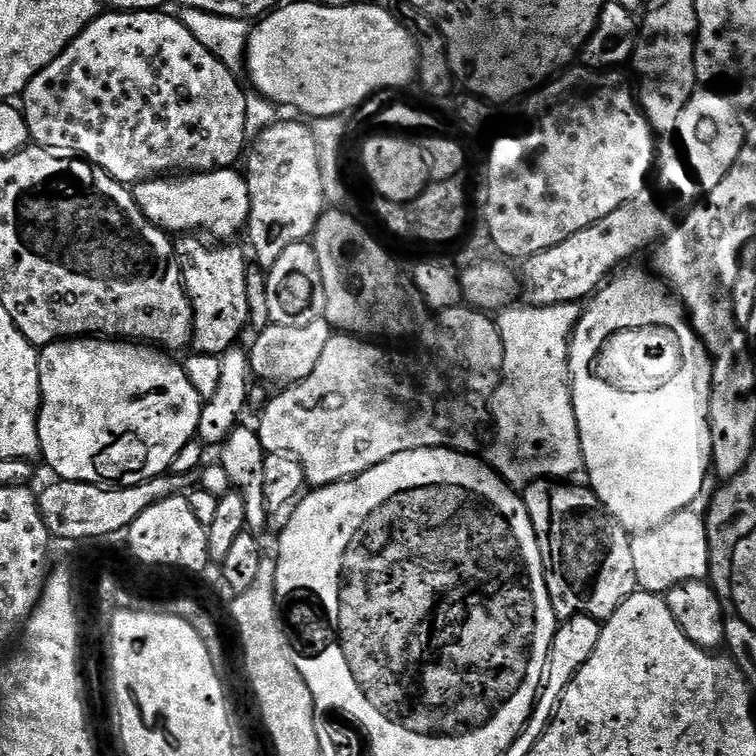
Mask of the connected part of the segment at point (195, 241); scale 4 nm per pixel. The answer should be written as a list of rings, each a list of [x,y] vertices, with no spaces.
[[[180,234],[174,240],[180,277],[192,308],[190,344],[196,352],[207,356],[223,356],[237,343],[240,328],[248,324],[248,264],[244,261],[245,249],[234,245],[232,242],[213,242],[200,234]]]

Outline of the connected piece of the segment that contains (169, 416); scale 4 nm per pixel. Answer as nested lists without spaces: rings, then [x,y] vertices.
[[[69,338],[55,340],[53,344],[45,344],[39,349],[40,354],[40,410],[36,418],[38,438],[40,439],[40,456],[57,473],[61,480],[86,482],[87,484],[103,484],[105,486],[123,486],[137,484],[155,476],[163,476],[169,471],[178,458],[178,450],[186,446],[196,436],[196,427],[200,421],[202,401],[198,390],[190,386],[190,378],[186,378],[183,363],[171,360],[167,351],[143,342],[117,342],[112,338]]]

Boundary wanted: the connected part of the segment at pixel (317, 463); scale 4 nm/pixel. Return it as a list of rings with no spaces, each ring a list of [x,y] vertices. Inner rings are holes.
[[[461,306],[458,308],[447,308],[445,312],[439,313],[435,317],[436,321],[425,330],[420,336],[420,357],[415,360],[412,356],[396,356],[392,352],[387,352],[384,348],[379,348],[379,343],[369,342],[356,334],[334,334],[330,342],[326,342],[326,347],[322,354],[318,354],[318,366],[314,366],[310,378],[302,378],[302,382],[289,384],[264,408],[264,413],[260,416],[258,431],[260,434],[260,444],[265,453],[282,452],[293,457],[300,466],[303,479],[312,488],[325,488],[327,484],[337,484],[343,480],[354,480],[361,476],[366,470],[378,466],[386,458],[394,454],[402,454],[406,450],[418,450],[419,448],[455,448],[458,452],[471,453],[472,447],[476,444],[476,427],[490,416],[490,401],[496,394],[496,387],[500,384],[500,374],[504,366],[504,343],[496,329],[495,319],[483,310],[477,310],[471,306]]]

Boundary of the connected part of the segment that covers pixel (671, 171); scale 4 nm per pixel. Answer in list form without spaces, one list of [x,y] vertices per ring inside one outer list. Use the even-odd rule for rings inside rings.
[[[696,91],[690,98],[690,102],[686,102],[686,110],[682,110],[682,118],[678,122],[678,130],[676,131],[676,136],[678,137],[678,154],[667,157],[659,165],[658,176],[660,172],[661,182],[670,191],[677,192],[682,199],[692,200],[691,202],[699,201],[705,194],[712,192],[714,186],[718,186],[718,182],[722,182],[722,178],[726,178],[730,166],[734,166],[734,162],[744,145],[746,124],[740,121],[739,114],[741,115],[737,105],[733,104],[731,99],[723,91]]]

